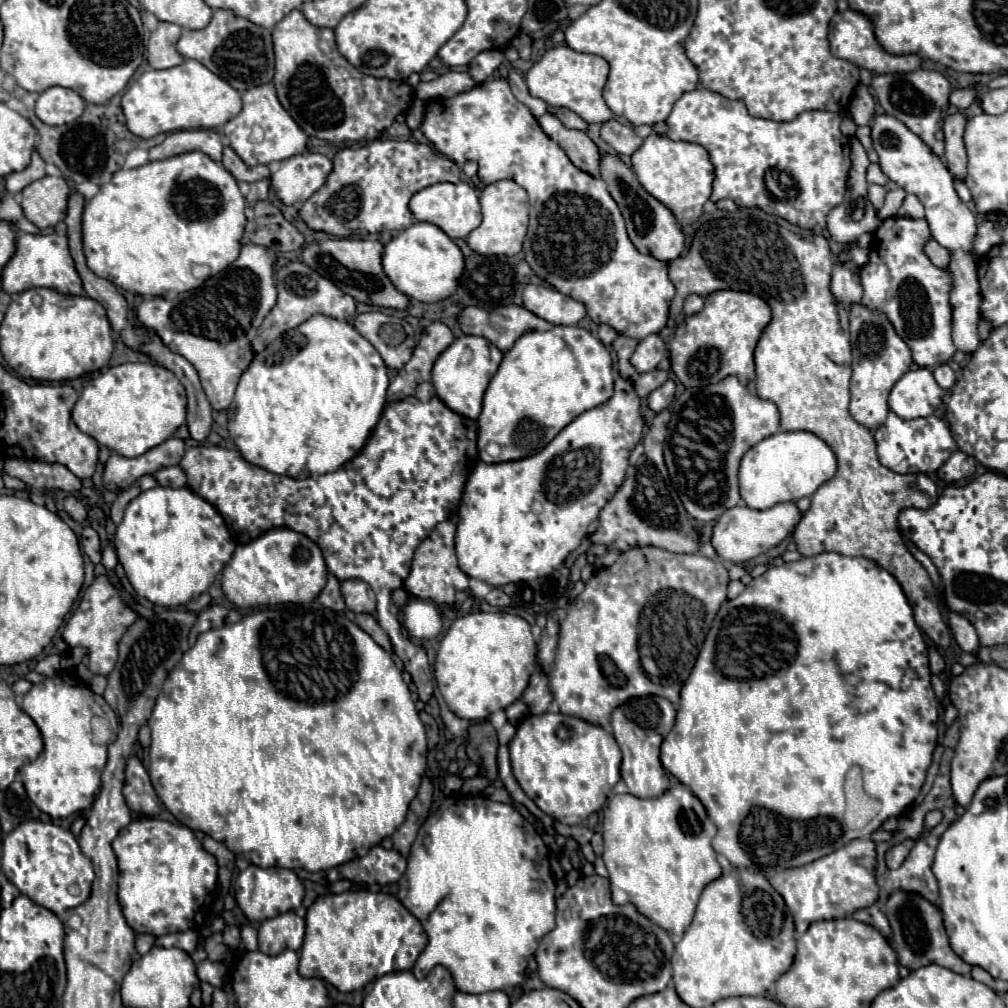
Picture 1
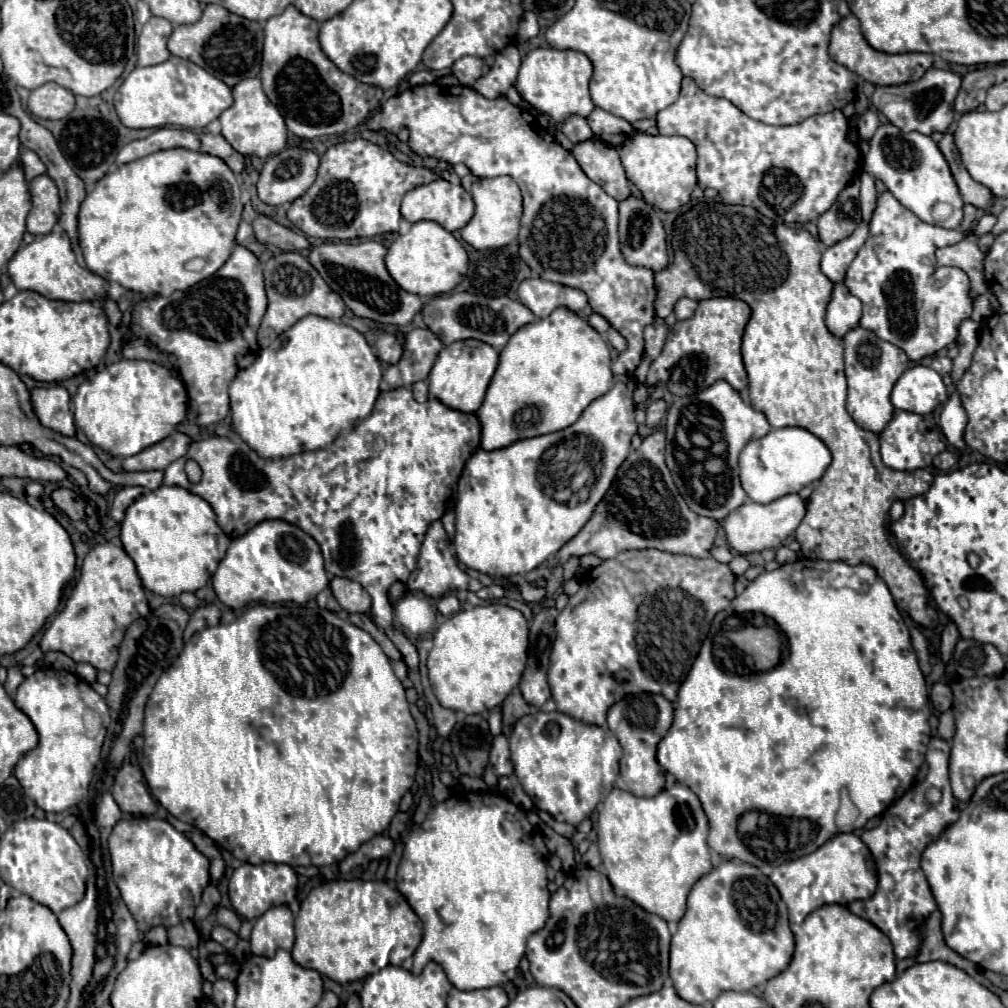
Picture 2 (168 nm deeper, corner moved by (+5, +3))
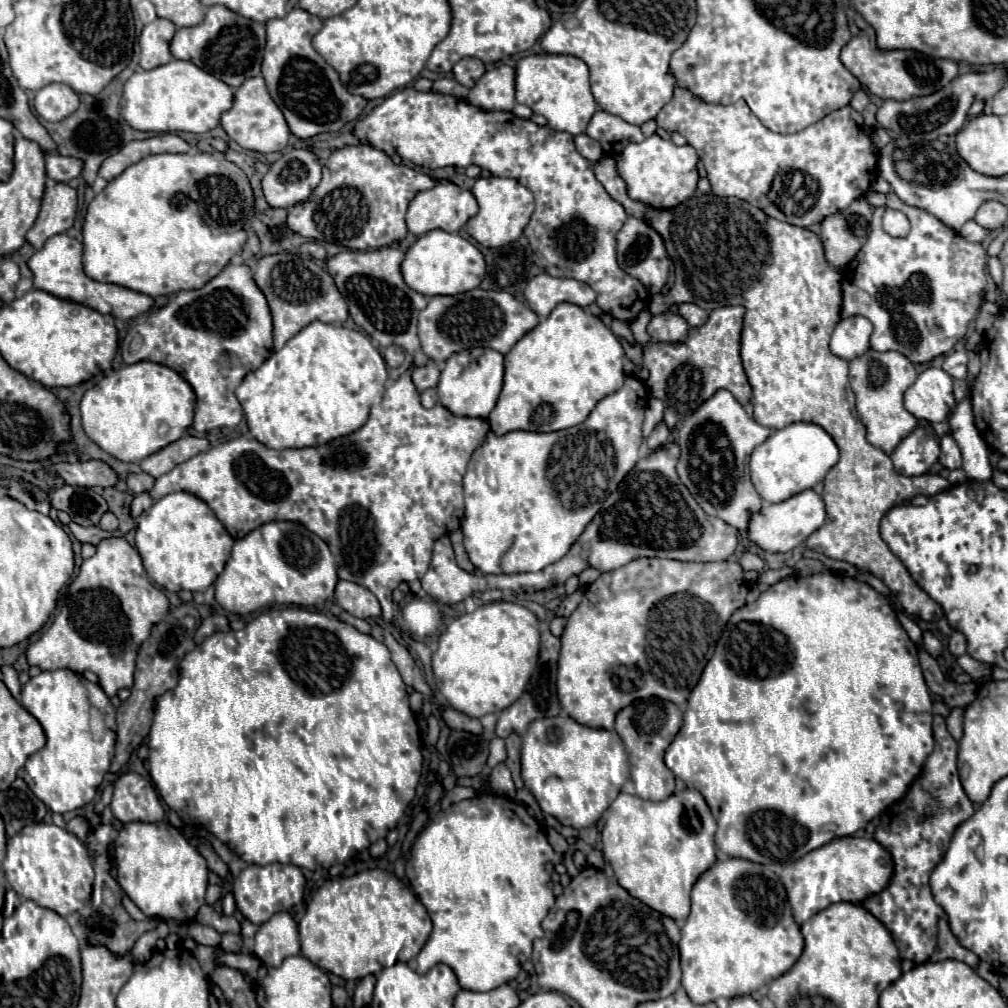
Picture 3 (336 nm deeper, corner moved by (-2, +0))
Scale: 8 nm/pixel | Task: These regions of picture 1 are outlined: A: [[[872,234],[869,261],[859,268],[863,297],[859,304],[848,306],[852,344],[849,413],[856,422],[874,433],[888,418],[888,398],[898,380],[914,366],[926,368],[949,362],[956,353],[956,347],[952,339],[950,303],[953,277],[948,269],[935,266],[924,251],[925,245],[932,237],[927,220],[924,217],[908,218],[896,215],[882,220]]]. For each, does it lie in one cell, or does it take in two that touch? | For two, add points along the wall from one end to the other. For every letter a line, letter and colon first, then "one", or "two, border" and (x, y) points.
A: two, border (860, 303), (873, 311), (879, 311), (886, 318), (896, 334), (908, 347), (914, 365)

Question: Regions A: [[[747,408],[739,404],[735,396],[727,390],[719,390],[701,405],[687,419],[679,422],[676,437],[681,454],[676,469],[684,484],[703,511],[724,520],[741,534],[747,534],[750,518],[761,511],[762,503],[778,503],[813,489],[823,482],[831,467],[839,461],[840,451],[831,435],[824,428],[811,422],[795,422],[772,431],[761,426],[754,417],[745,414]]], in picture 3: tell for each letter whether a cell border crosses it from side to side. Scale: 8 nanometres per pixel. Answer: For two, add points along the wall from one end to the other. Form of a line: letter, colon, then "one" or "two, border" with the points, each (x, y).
A: two, border (772, 431), (752, 450), (748, 459), (751, 483), (763, 501)

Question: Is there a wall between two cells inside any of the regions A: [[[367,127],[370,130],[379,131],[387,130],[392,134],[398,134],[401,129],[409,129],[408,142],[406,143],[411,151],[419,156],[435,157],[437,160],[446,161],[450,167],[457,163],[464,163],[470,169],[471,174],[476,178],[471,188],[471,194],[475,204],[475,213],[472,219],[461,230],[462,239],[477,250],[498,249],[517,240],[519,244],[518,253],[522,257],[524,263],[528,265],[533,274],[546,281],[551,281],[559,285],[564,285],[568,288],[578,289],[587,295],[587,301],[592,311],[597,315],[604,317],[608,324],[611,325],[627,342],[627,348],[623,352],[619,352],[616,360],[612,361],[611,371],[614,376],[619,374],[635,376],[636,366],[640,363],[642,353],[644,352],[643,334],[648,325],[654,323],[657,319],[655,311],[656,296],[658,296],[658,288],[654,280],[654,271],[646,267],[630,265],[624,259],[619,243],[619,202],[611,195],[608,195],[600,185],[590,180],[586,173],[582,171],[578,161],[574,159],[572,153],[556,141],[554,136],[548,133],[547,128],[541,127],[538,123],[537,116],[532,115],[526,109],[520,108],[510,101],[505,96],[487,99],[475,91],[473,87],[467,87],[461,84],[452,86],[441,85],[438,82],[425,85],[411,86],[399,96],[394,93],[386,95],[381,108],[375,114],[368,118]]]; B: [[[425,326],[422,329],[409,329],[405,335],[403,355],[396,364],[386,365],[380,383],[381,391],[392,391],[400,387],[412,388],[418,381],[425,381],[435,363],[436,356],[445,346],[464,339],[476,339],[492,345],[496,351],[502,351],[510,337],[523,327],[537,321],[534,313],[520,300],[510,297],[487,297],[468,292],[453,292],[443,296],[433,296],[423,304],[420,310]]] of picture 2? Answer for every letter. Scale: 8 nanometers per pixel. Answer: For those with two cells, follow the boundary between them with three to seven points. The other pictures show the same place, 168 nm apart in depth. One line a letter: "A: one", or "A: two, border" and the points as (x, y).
A: two, border (476, 178), (508, 175), (517, 185), (522, 198), (522, 213), (517, 239)
B: two, border (426, 327), (436, 335), (445, 345)

